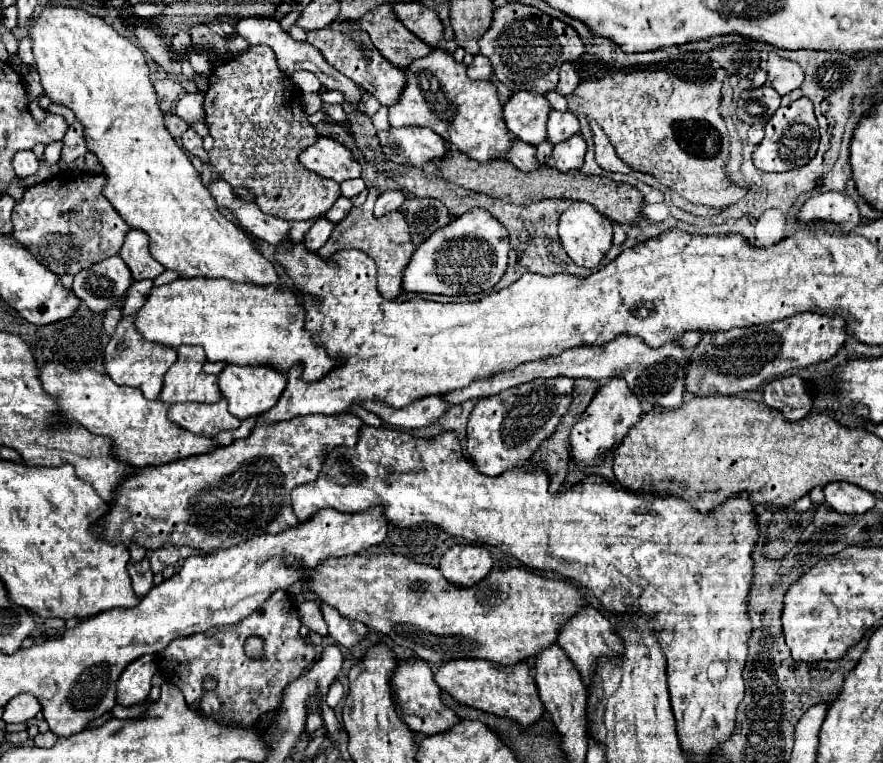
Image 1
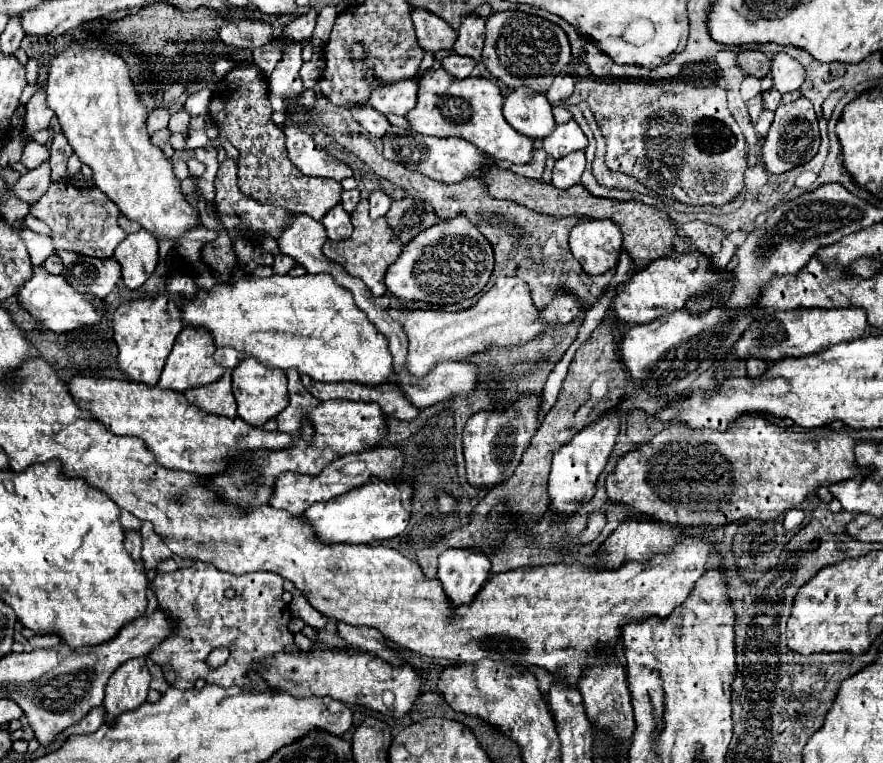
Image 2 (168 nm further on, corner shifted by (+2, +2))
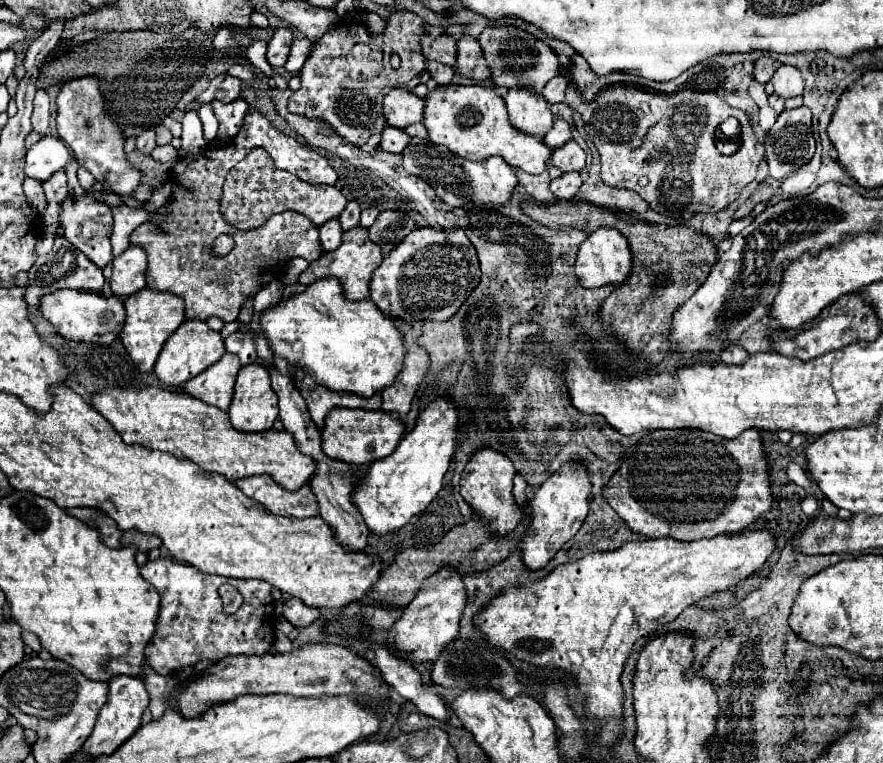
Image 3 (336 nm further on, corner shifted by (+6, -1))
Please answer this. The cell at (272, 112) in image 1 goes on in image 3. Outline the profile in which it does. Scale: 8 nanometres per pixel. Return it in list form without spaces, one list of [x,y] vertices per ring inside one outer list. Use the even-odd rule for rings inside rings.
[[[253,148],[247,158],[243,158],[233,170],[229,170],[223,196],[221,196],[221,212],[225,214],[225,220],[239,230],[251,230],[261,226],[267,218],[273,214],[295,210],[303,216],[307,216],[315,226],[325,224],[331,218],[337,218],[347,204],[347,198],[335,188],[335,186],[313,186],[309,182],[299,180],[293,174],[285,174],[283,170],[277,170],[273,164],[273,158],[263,148]]]

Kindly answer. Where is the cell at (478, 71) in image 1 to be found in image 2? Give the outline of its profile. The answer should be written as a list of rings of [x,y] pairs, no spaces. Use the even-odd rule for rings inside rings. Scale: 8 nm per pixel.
[[[453,53],[453,55],[445,57],[445,59],[441,59],[441,67],[445,71],[449,71],[449,75],[453,75],[457,79],[465,79],[475,69],[475,61],[471,57],[461,57],[461,55]]]

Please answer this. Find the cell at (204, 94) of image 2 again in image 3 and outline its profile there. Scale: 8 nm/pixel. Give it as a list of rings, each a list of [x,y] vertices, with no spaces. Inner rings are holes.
[[[189,110],[185,112],[183,116],[183,134],[181,134],[181,154],[183,156],[189,156],[189,154],[203,154],[207,150],[207,140],[203,136],[203,130],[201,130],[201,120],[197,116],[195,110]]]

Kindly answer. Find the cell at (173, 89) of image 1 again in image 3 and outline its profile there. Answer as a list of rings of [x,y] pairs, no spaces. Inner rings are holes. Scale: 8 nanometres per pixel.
[[[141,128],[137,134],[137,148],[143,150],[145,154],[151,154],[155,148],[155,128]]]

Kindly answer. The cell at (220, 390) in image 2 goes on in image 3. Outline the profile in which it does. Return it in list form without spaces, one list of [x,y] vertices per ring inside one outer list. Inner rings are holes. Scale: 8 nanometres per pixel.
[[[225,354],[217,366],[209,366],[205,374],[189,380],[183,388],[189,396],[203,400],[205,404],[217,406],[221,410],[229,410],[233,400],[233,384],[237,378],[241,364],[233,358],[233,354]]]

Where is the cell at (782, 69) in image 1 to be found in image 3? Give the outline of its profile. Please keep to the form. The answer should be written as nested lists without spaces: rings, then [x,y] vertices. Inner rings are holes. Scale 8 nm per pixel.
[[[781,64],[777,66],[773,78],[771,78],[773,86],[775,86],[775,92],[783,98],[791,98],[791,96],[799,96],[803,92],[803,78],[801,78],[801,72],[793,66],[787,66],[787,64]]]

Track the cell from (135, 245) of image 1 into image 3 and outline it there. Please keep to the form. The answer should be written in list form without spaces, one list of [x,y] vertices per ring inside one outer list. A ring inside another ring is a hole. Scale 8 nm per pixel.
[[[129,244],[127,250],[113,258],[113,276],[111,290],[127,298],[135,290],[145,288],[145,272],[147,272],[147,254],[139,244]]]

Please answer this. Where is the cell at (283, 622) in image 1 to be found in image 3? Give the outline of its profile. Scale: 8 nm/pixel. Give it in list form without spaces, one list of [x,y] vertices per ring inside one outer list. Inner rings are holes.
[[[171,558],[147,562],[141,568],[143,578],[157,588],[161,596],[159,620],[155,638],[147,644],[147,664],[161,676],[179,668],[195,666],[201,660],[219,662],[233,654],[265,654],[275,642],[275,610],[271,584],[263,580],[235,580],[215,574],[205,574],[189,564]],[[231,584],[243,594],[243,604],[235,614],[223,612],[219,586]]]

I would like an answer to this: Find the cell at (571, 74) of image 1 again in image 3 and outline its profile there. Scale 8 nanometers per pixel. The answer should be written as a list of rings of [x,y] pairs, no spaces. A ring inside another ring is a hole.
[[[555,76],[553,80],[549,80],[543,88],[543,98],[549,104],[559,104],[565,100],[565,88],[567,88],[567,80],[565,76]]]

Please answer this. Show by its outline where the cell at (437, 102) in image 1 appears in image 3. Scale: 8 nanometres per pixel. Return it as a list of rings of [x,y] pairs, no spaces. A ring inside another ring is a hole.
[[[479,84],[435,86],[425,96],[423,124],[433,144],[447,146],[453,154],[469,160],[501,156],[509,166],[521,168],[527,174],[541,174],[549,160],[551,148],[541,138],[529,136],[513,128],[507,120],[503,98],[493,88]]]

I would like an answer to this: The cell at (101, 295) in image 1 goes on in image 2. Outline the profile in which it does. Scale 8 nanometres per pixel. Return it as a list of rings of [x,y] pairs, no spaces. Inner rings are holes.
[[[57,251],[57,255],[63,261],[61,277],[79,293],[91,293],[93,297],[105,299],[121,279],[121,267],[113,257],[97,259],[73,251]]]

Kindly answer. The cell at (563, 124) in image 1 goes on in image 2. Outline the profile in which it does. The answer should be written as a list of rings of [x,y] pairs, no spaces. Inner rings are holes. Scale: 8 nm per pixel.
[[[573,119],[565,125],[557,125],[555,131],[543,139],[543,149],[553,159],[561,159],[573,151],[585,151],[585,147],[587,137]]]

